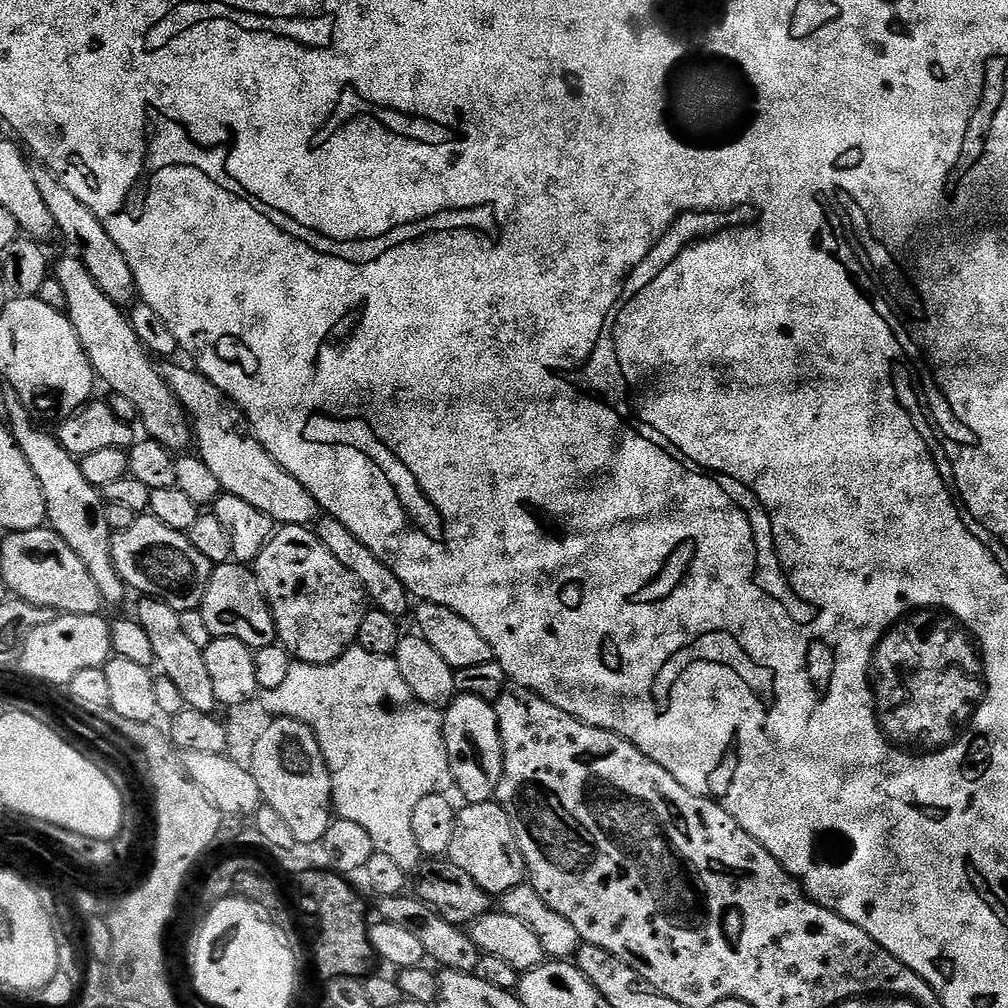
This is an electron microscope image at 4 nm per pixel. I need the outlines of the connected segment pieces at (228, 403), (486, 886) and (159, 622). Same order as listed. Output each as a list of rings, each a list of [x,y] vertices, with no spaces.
[[[176,364],[173,368],[165,367],[163,374],[164,381],[174,390],[174,394],[180,399],[192,421],[195,451],[200,460],[206,462],[206,466],[210,466],[210,474],[214,474],[214,478],[218,478],[223,491],[245,499],[252,506],[258,506],[258,510],[262,510],[262,514],[269,516],[277,525],[312,526],[317,523],[318,505],[316,499],[304,489],[302,482],[298,482],[285,468],[278,466],[276,459],[256,441],[256,436],[248,426],[244,411],[226,393],[218,390],[218,386],[214,386],[199,370],[192,366],[183,368],[182,365]]]
[[[496,802],[465,803],[463,807],[456,814],[454,836],[447,859],[466,870],[466,874],[470,874],[470,878],[474,878],[474,882],[478,882],[478,886],[482,886],[482,890],[489,894],[503,894],[525,883],[524,855],[514,838],[506,810]]]
[[[144,598],[141,601],[136,608],[135,615],[140,621],[142,630],[146,630],[146,634],[154,646],[159,671],[166,678],[170,678],[170,682],[174,682],[174,686],[178,686],[178,694],[182,694],[185,708],[215,713],[218,701],[214,694],[214,681],[210,678],[210,669],[206,666],[204,649],[198,647],[194,642],[190,642],[190,637],[182,631],[180,613],[175,612],[169,604],[159,598]]]

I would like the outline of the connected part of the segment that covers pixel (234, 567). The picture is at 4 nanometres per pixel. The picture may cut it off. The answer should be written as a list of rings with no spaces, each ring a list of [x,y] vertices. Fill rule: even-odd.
[[[235,562],[215,565],[198,610],[206,622],[206,630],[210,630],[214,638],[238,638],[238,642],[253,650],[271,648],[277,643],[276,623],[268,609],[268,599],[251,567]]]

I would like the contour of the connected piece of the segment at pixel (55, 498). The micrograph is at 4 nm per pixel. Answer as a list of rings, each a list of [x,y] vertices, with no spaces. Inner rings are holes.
[[[5,387],[4,412],[6,423],[16,440],[16,445],[26,454],[26,462],[30,462],[30,470],[38,478],[42,486],[42,494],[46,498],[46,510],[48,511],[47,523],[53,532],[56,532],[86,562],[86,570],[90,570],[90,578],[94,578],[94,586],[98,586],[98,594],[103,598],[105,605],[120,604],[124,600],[126,585],[124,579],[118,574],[118,570],[112,561],[112,534],[110,526],[106,522],[105,501],[100,500],[101,489],[86,482],[86,474],[82,474],[80,460],[69,454],[60,444],[55,435],[43,432],[35,424],[33,413],[18,398],[14,389]]]

